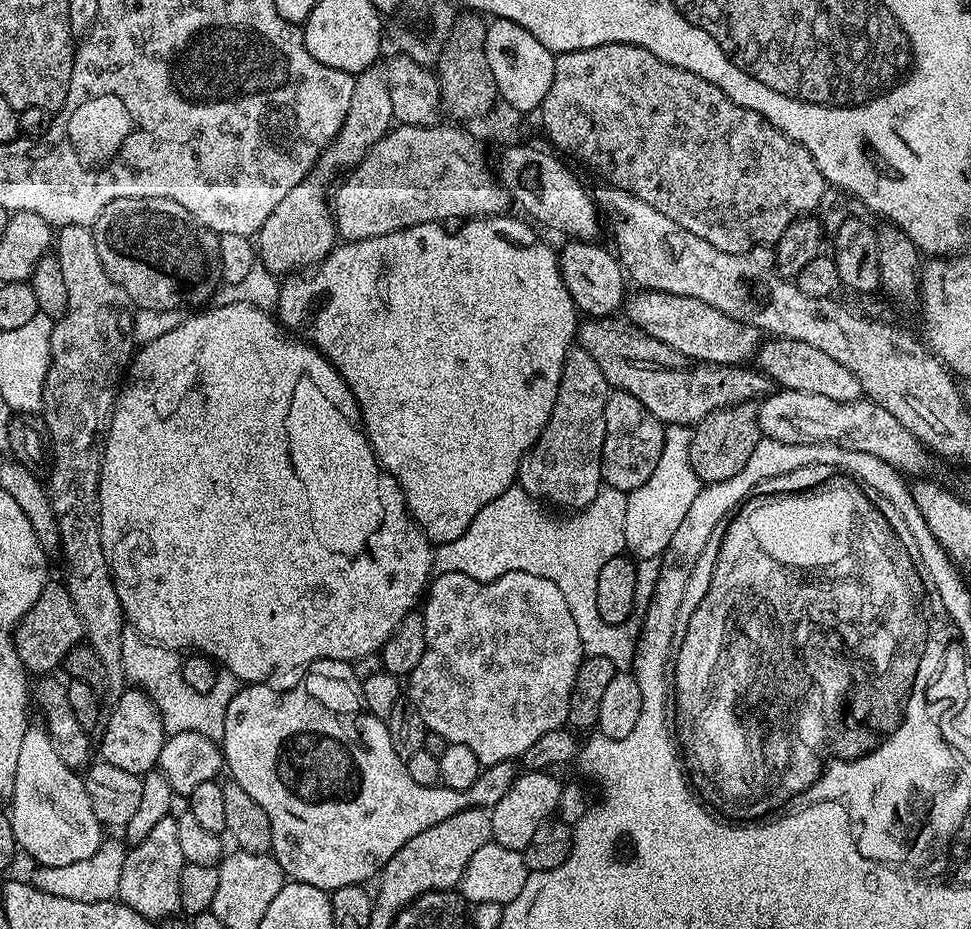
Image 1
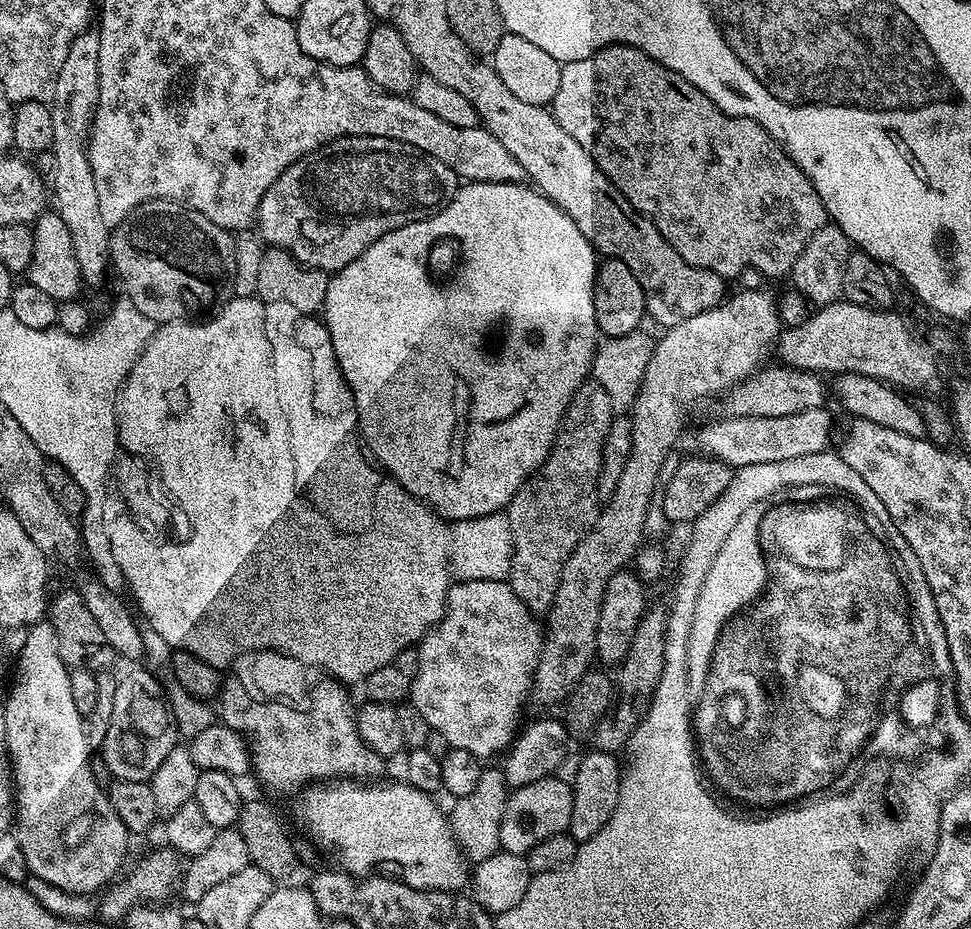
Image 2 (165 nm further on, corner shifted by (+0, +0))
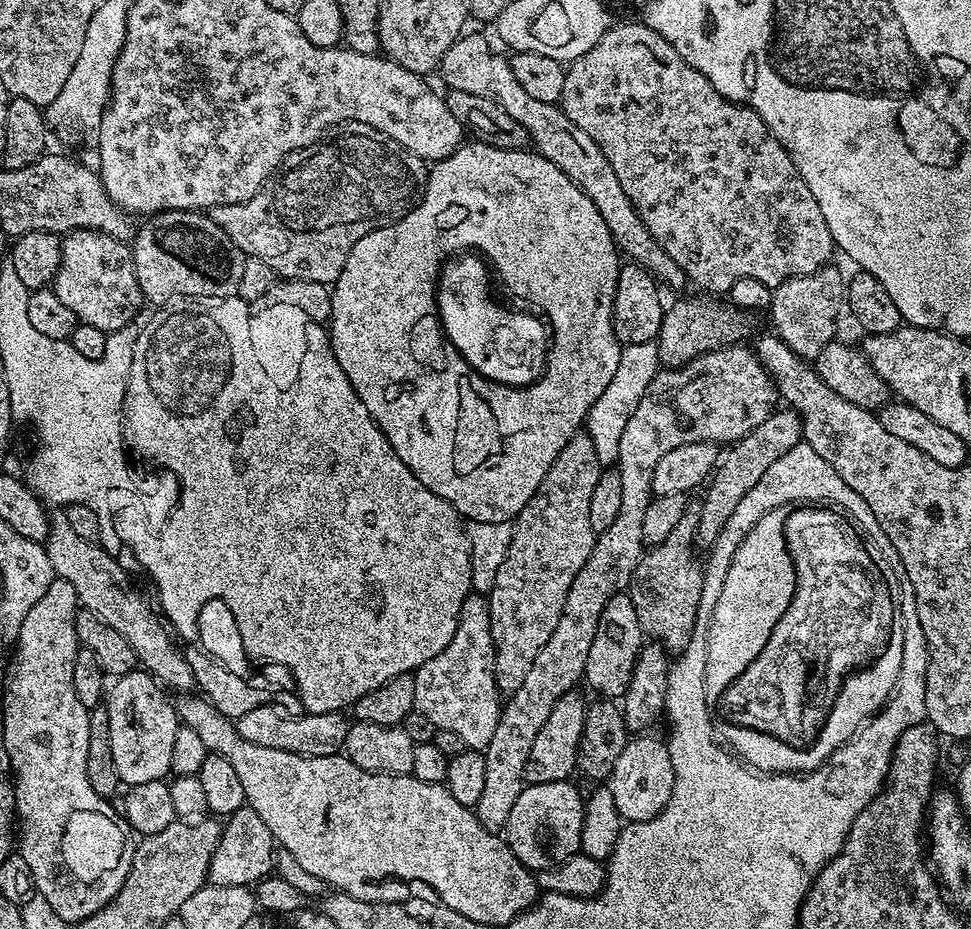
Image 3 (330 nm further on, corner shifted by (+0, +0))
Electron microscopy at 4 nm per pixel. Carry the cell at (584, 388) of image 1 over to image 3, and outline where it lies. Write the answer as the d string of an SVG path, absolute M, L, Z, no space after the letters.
M587 434L572 436L570 442L566 442L566 446L562 446L554 466L550 466L550 470L546 470L546 478L542 478L538 490L530 498L530 502L526 502L526 506L522 506L522 510L512 524L510 550L506 550L506 558L502 558L502 566L498 566L498 578L494 578L494 586L486 596L488 628L492 631L492 645L496 648L496 687L500 689L501 693L511 694L518 690L518 686L522 686L530 666L534 666L534 658L538 658L542 646L546 646L546 642L550 642L550 634L554 634L554 626L558 626L558 618L562 618L562 606L566 602L566 594L570 590L578 570L582 570L586 566L586 558L590 558L590 554L594 550L598 533L590 526L590 498L594 495L594 486L598 486L601 471L602 465L595 454L594 442L591 441L591 438Z

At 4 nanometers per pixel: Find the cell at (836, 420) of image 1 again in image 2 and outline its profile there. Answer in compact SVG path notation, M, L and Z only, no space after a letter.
M827 407L802 410L802 414L786 414L786 418L754 418L729 416L719 418L696 436L701 453L728 464L733 470L758 466L762 462L786 462L786 458L802 458L802 454L818 454L829 447L828 431L832 416Z

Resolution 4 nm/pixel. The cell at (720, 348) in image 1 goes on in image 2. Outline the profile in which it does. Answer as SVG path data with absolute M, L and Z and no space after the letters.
M839 298L819 307L802 326L784 328L778 341L779 363L817 374L866 374L905 393L936 392L944 359L952 352L952 336L944 328L915 332L896 310L879 312Z

